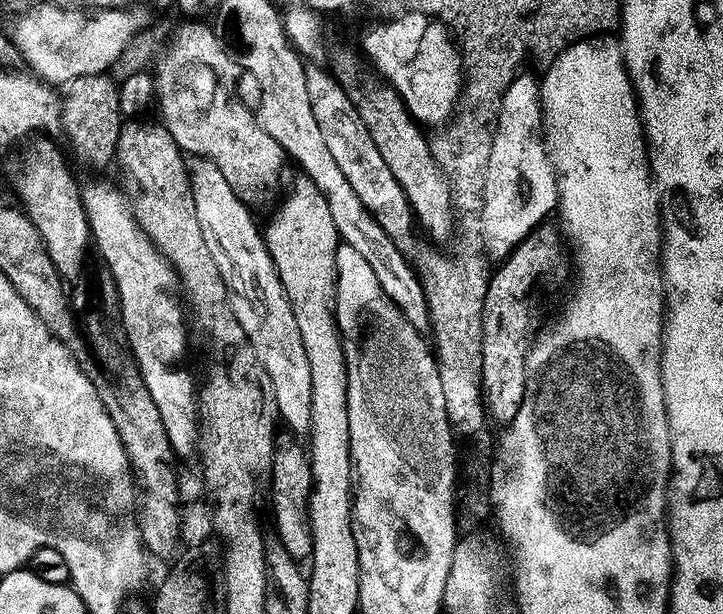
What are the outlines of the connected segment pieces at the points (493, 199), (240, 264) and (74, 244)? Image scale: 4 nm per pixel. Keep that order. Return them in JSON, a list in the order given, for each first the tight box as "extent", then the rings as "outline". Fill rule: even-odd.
[{"extent":[480,74,557,262],"outline":[[[517,74],[504,92],[500,113],[496,119],[494,142],[490,146],[490,182],[482,188],[484,202],[480,212],[480,244],[489,259],[494,262],[501,262],[509,257],[557,207],[556,173],[548,161],[548,148],[544,145],[544,111],[540,105],[540,85],[537,77],[524,75]]]},{"extent":[189,157,312,428],"outline":[[[199,157],[195,159],[189,165],[189,180],[190,180],[190,191],[193,194],[194,206],[196,210],[196,218],[198,218],[198,224],[200,224],[200,230],[202,230],[202,237],[209,249],[209,253],[218,267],[218,272],[222,276],[224,285],[226,285],[229,292],[229,300],[231,302],[231,310],[235,315],[235,318],[240,326],[243,328],[244,336],[251,342],[251,345],[254,346],[255,354],[258,358],[262,359],[262,366],[266,368],[266,372],[271,376],[271,384],[274,386],[275,390],[275,401],[278,402],[280,420],[288,426],[304,426],[304,428],[311,427],[311,404],[312,404],[312,375],[310,371],[310,363],[306,355],[306,348],[304,348],[304,342],[302,342],[302,335],[300,335],[300,328],[298,326],[298,320],[294,316],[293,309],[289,304],[287,295],[279,278],[277,268],[273,262],[273,259],[267,248],[266,241],[264,239],[263,231],[261,227],[257,226],[251,212],[248,210],[247,204],[237,193],[233,190],[233,187],[230,186],[230,182],[226,180],[226,176],[222,174],[222,170],[216,163],[212,160],[208,160],[204,157]]]},{"extent":[12,138,90,274],"outline":[[[40,138],[24,152],[24,157],[12,168],[12,188],[16,191],[19,207],[37,227],[58,274],[86,270],[84,255],[90,250],[88,216],[84,212],[81,191],[74,186],[71,172],[61,154],[48,138]]]}]

